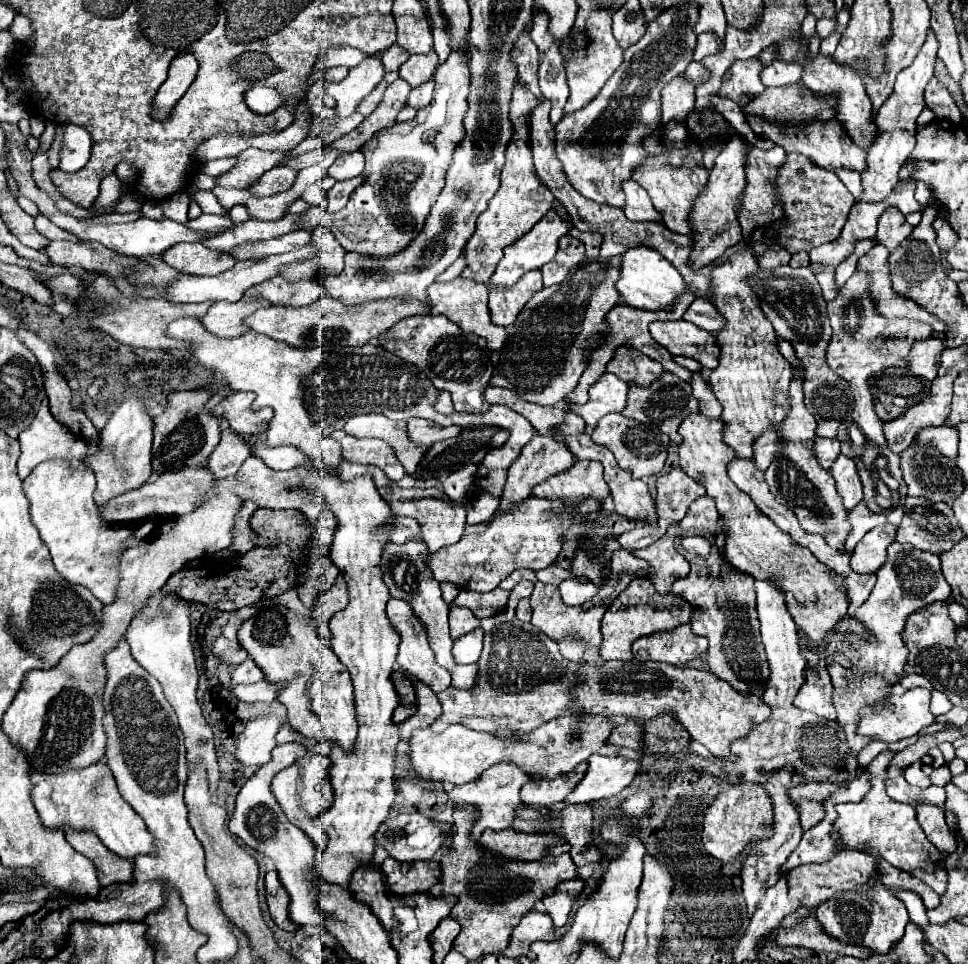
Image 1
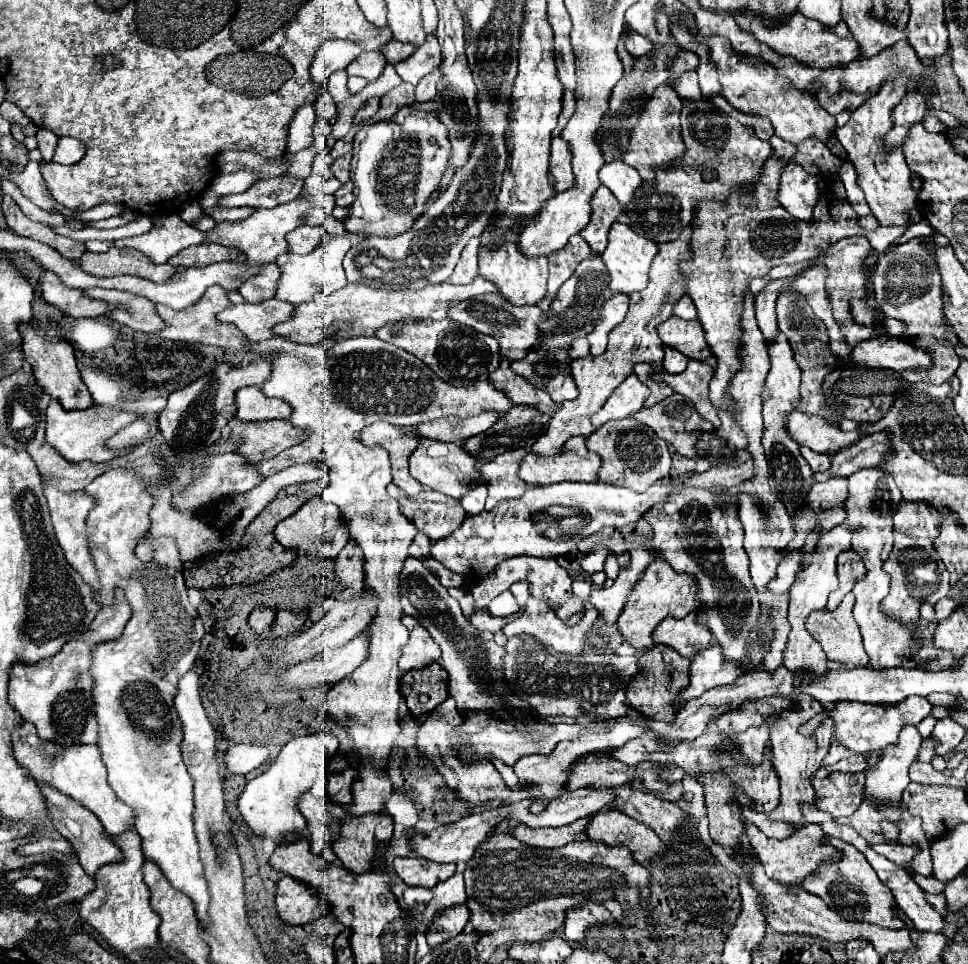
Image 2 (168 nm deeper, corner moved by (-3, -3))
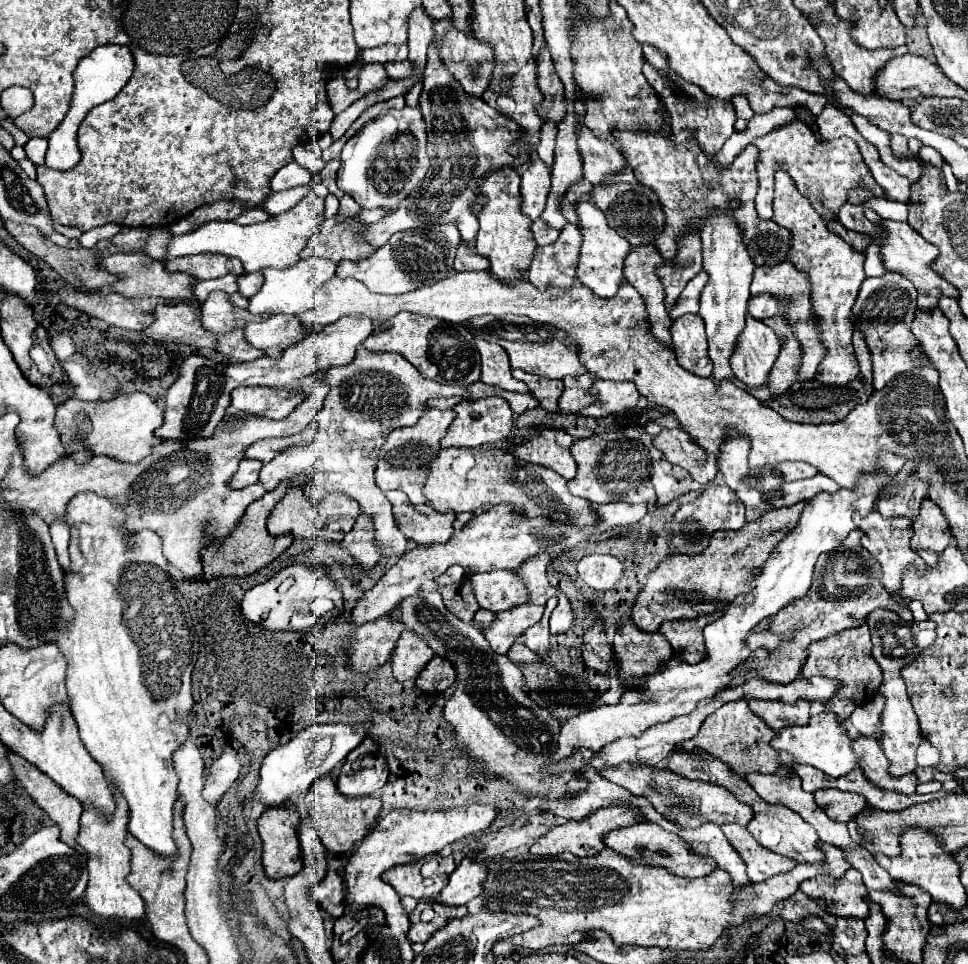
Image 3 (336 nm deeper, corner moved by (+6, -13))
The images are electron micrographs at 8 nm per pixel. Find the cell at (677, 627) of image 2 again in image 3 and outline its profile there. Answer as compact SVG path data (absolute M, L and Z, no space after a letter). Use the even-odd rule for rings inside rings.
M720 613L712 615L700 615L694 619L678 619L678 621L664 621L660 625L660 633L668 639L668 643L680 651L680 661L696 663L704 659L706 647L704 647L704 627L712 623Z

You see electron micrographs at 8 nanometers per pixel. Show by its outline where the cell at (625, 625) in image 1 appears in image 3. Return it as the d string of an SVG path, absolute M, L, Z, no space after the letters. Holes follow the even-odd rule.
M802 503L792 507L780 507L766 511L760 519L746 523L738 531L714 531L708 537L708 547L700 553L670 553L656 571L648 575L648 583L638 595L638 601L632 609L632 621L636 627L648 633L656 633L662 621L676 621L680 617L696 617L698 613L716 613L724 611L724 607L740 593L746 593L754 589L754 575L752 571L762 567L768 553L782 541L782 537L792 531L800 519ZM672 589L678 591L704 591L710 601L704 601L700 605L684 603L684 599L672 599Z

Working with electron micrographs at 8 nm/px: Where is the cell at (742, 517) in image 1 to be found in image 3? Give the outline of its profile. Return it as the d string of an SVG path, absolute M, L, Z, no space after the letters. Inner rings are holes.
M860 625L856 629L846 629L834 637L812 643L808 647L808 659L802 667L802 675L806 679L810 679L814 675L822 675L822 677L840 681L840 687L844 687L844 691L840 691L840 695L836 695L836 699L832 699L832 703L824 703L824 711L832 711L844 723L848 719L848 715L856 709L856 705L872 699L872 695L878 691L878 687L882 683L880 665L876 663L876 659L872 659L872 641L870 641L868 625Z

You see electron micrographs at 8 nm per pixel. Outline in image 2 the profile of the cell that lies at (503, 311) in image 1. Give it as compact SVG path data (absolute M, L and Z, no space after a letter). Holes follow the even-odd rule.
M487 227L481 235L481 251L479 251L479 275L487 281L493 281L493 285L499 289L499 293L511 303L511 305L537 305L547 293L547 257L539 259L527 259L521 257L517 251L517 239L519 231L499 231L493 227ZM493 239L503 239L503 243L495 249L485 249Z

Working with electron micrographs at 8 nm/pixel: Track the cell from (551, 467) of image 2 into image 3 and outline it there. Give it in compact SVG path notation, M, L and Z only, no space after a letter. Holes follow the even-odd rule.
M536 427L536 431L538 431L538 437L532 437L524 443L514 445L512 453L520 459L540 463L560 473L564 479L576 477L576 461L570 455L570 445L574 439L562 429Z

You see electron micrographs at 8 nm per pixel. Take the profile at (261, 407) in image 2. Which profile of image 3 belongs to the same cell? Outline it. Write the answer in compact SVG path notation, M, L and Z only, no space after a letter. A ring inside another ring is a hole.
M238 387L232 391L232 409L268 419L284 419L302 403L302 399L302 391L288 395L288 389L284 387Z

